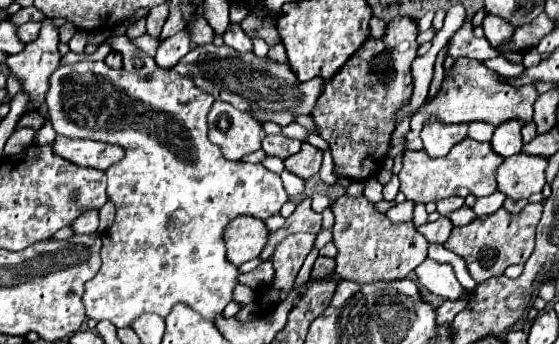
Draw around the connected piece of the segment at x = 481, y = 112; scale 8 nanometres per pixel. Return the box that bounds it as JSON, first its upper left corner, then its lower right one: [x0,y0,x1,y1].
[406,57,538,151]

